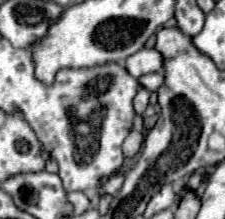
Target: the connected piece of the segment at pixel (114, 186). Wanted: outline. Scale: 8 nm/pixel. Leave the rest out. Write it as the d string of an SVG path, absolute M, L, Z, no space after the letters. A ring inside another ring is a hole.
M117 172L115 176L111 176L111 178L103 184L103 194L113 194L113 196L115 196L115 192L119 192L123 180L125 180L125 176L123 176L121 172Z

